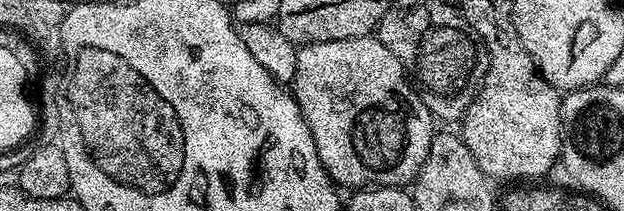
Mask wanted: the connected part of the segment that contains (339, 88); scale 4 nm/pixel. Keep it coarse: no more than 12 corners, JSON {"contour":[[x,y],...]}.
{"contour":[[378,36],[302,46],[336,186],[407,187],[437,121]]}

